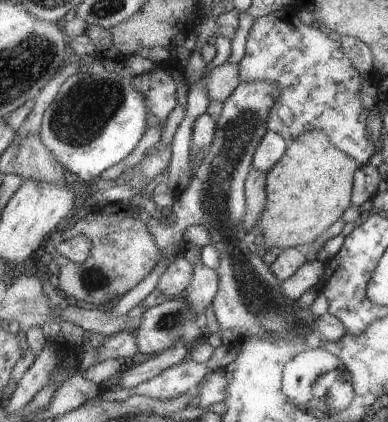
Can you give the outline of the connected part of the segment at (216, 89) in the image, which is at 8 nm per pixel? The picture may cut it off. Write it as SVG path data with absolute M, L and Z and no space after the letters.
M241 61L225 62L213 70L204 72L203 80L205 80L210 100L224 103L237 90L237 87L243 82L239 68Z

